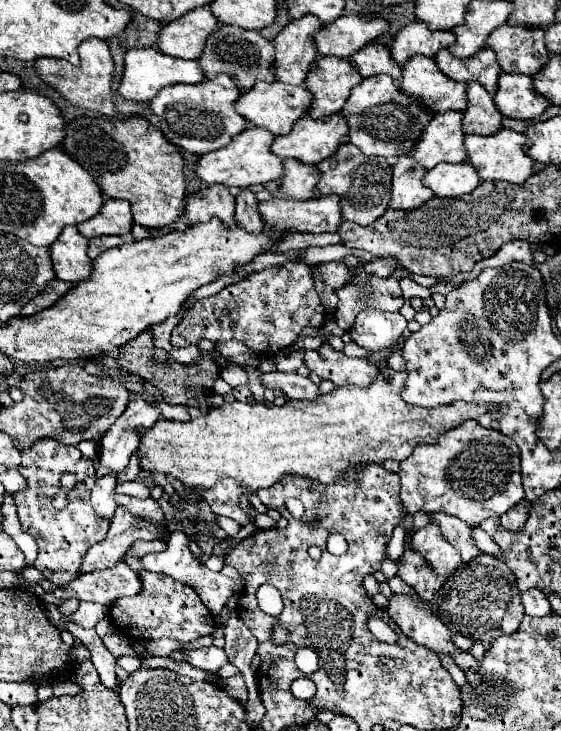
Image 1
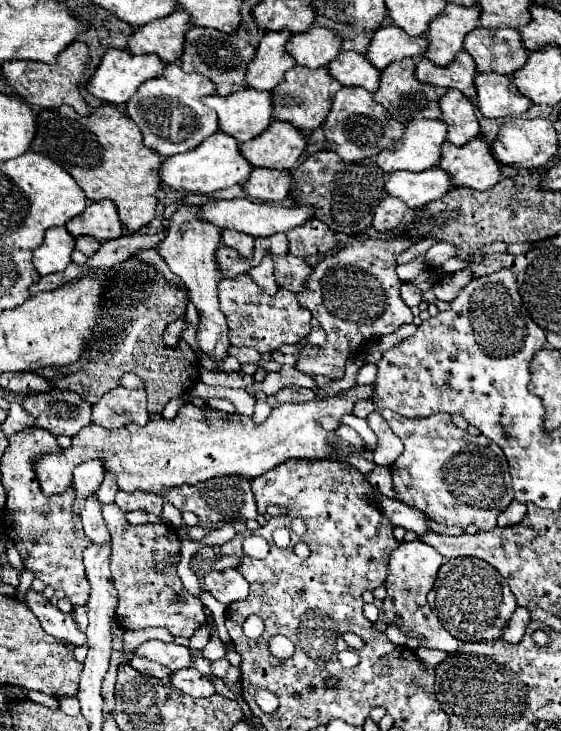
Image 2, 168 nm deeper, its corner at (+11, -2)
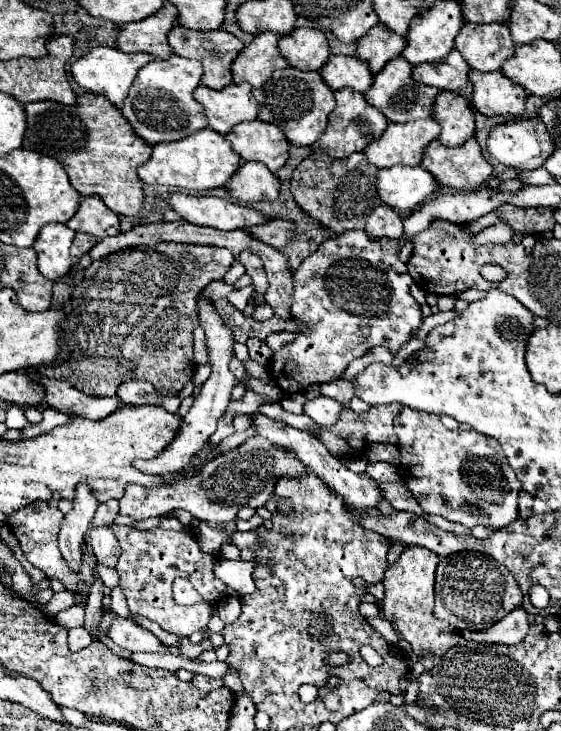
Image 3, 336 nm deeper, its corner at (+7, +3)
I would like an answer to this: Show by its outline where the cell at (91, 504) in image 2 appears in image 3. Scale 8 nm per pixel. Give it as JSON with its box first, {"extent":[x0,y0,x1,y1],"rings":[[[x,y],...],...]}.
{"extent":[88,528,120,568],"rings":[[[90,528],[88,534],[92,540],[92,550],[94,550],[98,564],[114,568],[120,556],[120,546],[112,530],[110,528]]]}

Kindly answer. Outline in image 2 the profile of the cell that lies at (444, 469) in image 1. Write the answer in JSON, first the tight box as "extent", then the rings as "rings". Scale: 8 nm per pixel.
{"extent":[380,409,514,531],"rings":[[[380,409],[380,415],[388,421],[390,429],[404,443],[404,453],[396,459],[396,463],[390,465],[396,499],[424,511],[430,519],[434,519],[440,525],[448,525],[448,527],[476,525],[478,529],[486,529],[486,531],[496,527],[496,517],[500,511],[504,511],[504,507],[508,507],[508,503],[512,503],[514,491],[510,483],[506,455],[494,441],[490,441],[484,435],[478,435],[478,437],[470,435],[466,429],[456,427],[452,417],[444,413],[430,415],[428,419],[408,419],[408,417],[396,415],[390,409]]]}

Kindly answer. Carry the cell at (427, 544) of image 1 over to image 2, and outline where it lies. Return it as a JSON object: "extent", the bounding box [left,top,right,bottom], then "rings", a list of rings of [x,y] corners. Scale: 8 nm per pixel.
{"extent":[384,539,458,651],"rings":[[[420,539],[414,541],[402,541],[396,551],[390,555],[388,565],[388,577],[386,577],[386,599],[384,599],[384,615],[386,623],[396,623],[402,631],[406,631],[410,637],[424,637],[426,647],[440,649],[440,651],[456,651],[458,639],[454,639],[438,621],[438,617],[430,611],[430,605],[426,601],[428,591],[432,589],[436,581],[438,569],[444,565],[444,557],[430,545],[426,545]]]}

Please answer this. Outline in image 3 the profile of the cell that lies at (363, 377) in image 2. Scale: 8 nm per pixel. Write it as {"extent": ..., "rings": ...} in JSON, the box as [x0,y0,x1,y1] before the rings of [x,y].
{"extent":[320,380,354,404],"rings":[[[334,380],[330,384],[322,384],[320,386],[320,396],[326,396],[326,398],[334,398],[338,400],[340,404],[350,404],[352,396],[354,396],[354,386],[350,384],[350,380]]]}

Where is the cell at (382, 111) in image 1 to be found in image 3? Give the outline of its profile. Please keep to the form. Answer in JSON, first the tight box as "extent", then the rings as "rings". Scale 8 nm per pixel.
{"extent":[316,88,388,158],"rings":[[[348,88],[336,90],[334,98],[336,98],[336,106],[328,116],[328,126],[322,132],[322,136],[318,138],[316,146],[332,158],[346,158],[352,152],[362,152],[368,142],[374,142],[376,138],[380,138],[380,134],[386,130],[388,122],[386,122],[384,114],[380,110],[372,108],[364,100],[364,94],[360,94],[360,92],[354,92]]]}

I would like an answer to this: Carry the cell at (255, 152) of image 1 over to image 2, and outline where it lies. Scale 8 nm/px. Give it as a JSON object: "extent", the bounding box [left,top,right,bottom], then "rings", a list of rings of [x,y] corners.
{"extent":[160,131,254,195],"rings":[[[218,131],[210,139],[206,139],[200,147],[188,153],[180,153],[180,155],[172,155],[164,159],[160,167],[160,179],[162,183],[174,189],[210,195],[214,191],[244,183],[248,175],[252,173],[252,169],[254,167],[244,159],[244,155],[240,155],[240,141],[232,139],[232,135],[224,135],[222,131]]]}

